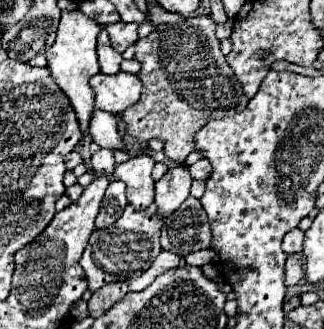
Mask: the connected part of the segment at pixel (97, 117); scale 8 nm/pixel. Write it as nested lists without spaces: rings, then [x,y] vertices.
[[[95,110],[93,112],[91,124],[89,124],[89,134],[91,134],[93,142],[99,144],[101,148],[123,150],[123,152],[127,152],[131,157],[136,157],[145,150],[139,145],[141,142],[123,138],[117,132],[117,120],[109,112],[101,112],[101,110]]]

